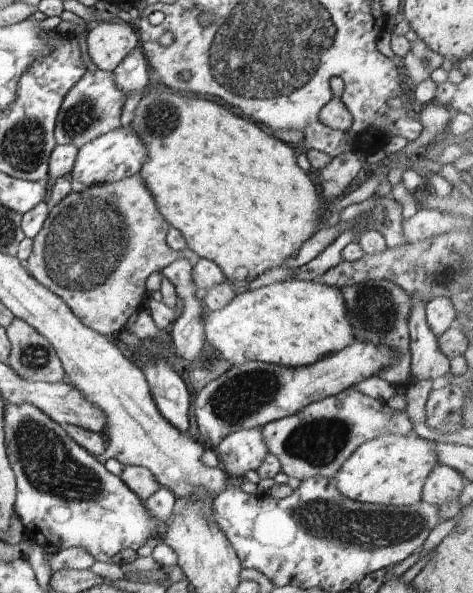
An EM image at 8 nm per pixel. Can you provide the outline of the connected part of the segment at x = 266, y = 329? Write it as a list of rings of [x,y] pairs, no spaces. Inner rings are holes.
[[[300,279],[281,281],[255,290],[238,290],[222,310],[212,312],[205,309],[204,336],[205,344],[210,344],[214,350],[218,350],[222,359],[235,368],[250,361],[278,364],[286,368],[305,367],[325,356],[340,352],[356,341],[341,289],[318,283],[316,280]]]

